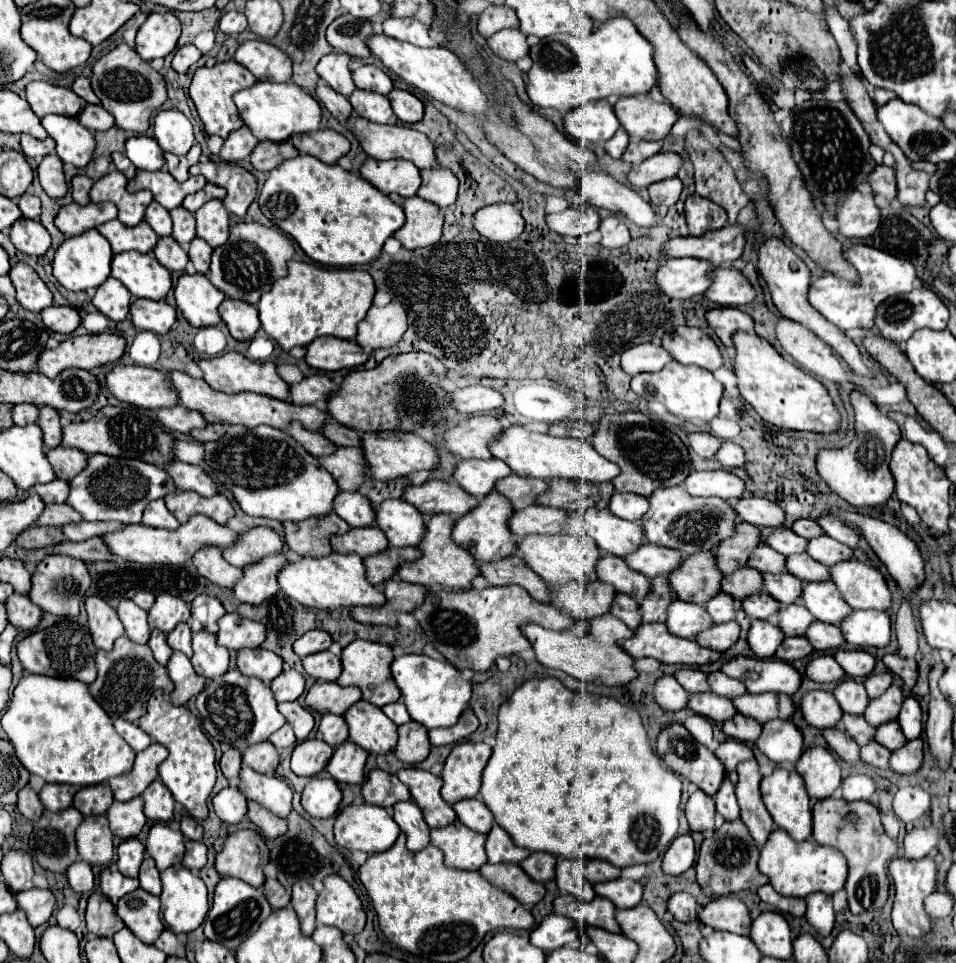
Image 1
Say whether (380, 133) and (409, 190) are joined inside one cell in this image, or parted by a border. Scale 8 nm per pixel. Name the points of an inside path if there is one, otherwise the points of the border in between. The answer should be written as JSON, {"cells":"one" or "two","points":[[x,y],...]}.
{"cells":"two","points":[[368,157],[380,161],[394,159],[409,160],[420,171]]}

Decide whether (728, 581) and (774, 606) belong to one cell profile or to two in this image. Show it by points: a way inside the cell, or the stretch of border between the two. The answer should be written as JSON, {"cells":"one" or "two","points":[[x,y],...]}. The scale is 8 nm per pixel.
{"cells":"two","points":[[740,605],[742,601],[745,600],[745,598],[764,593]]}

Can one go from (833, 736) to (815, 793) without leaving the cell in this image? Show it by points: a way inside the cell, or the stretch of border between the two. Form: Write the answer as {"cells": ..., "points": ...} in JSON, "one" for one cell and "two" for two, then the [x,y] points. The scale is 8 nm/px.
{"cells":"two","points":[[829,749],[830,751],[832,751],[832,753],[834,753],[834,755],[839,759],[839,762],[841,763]]}

